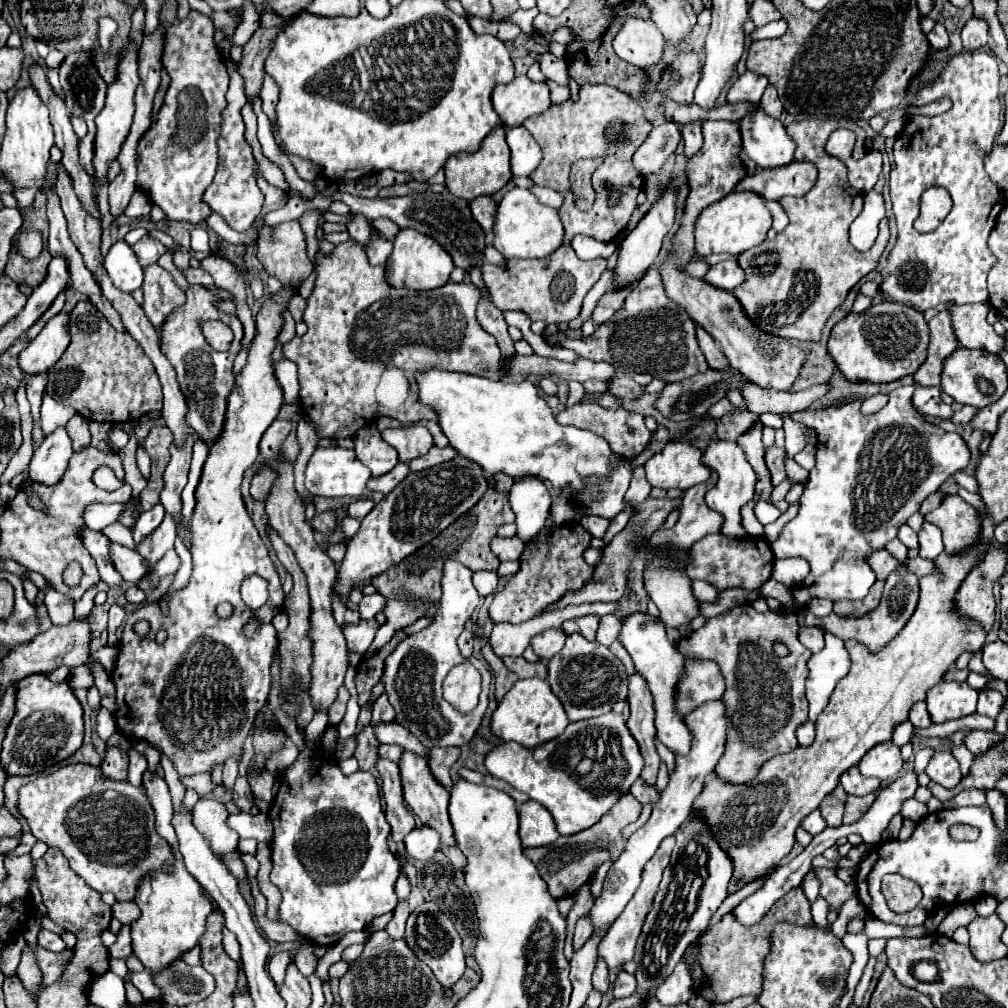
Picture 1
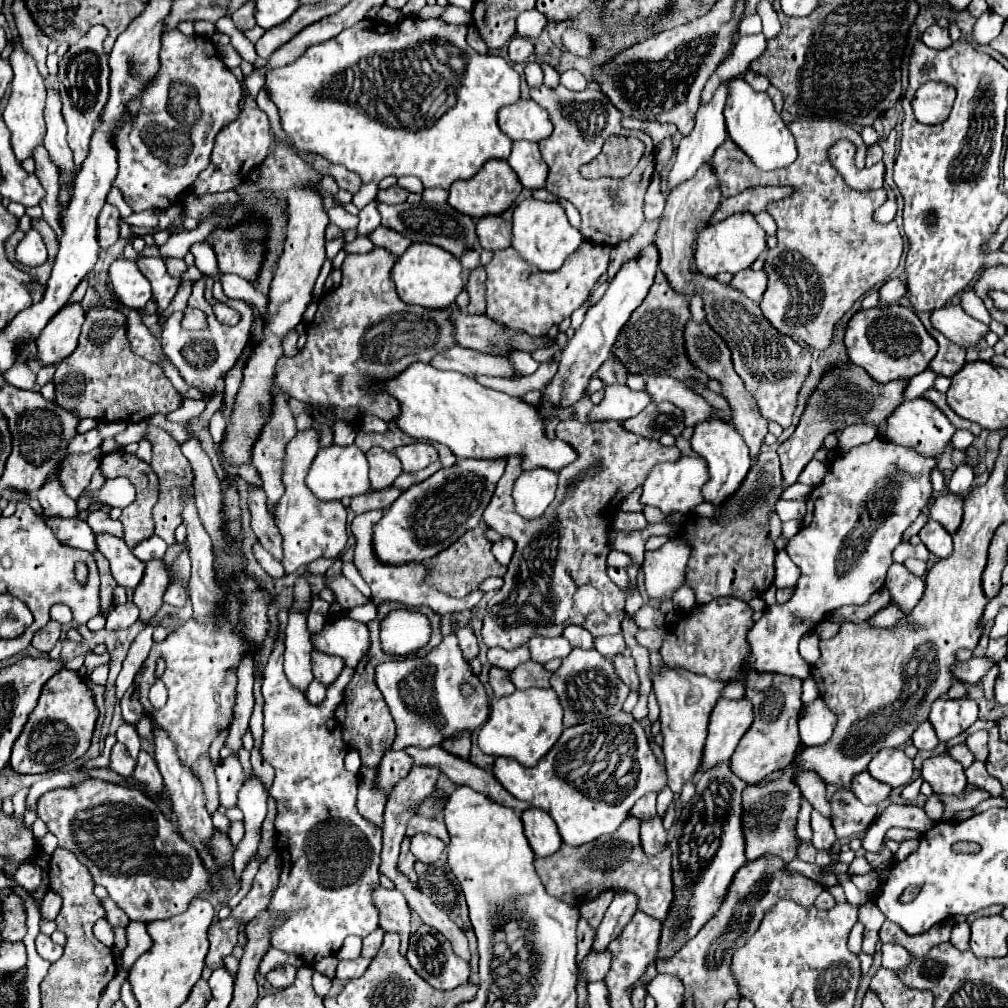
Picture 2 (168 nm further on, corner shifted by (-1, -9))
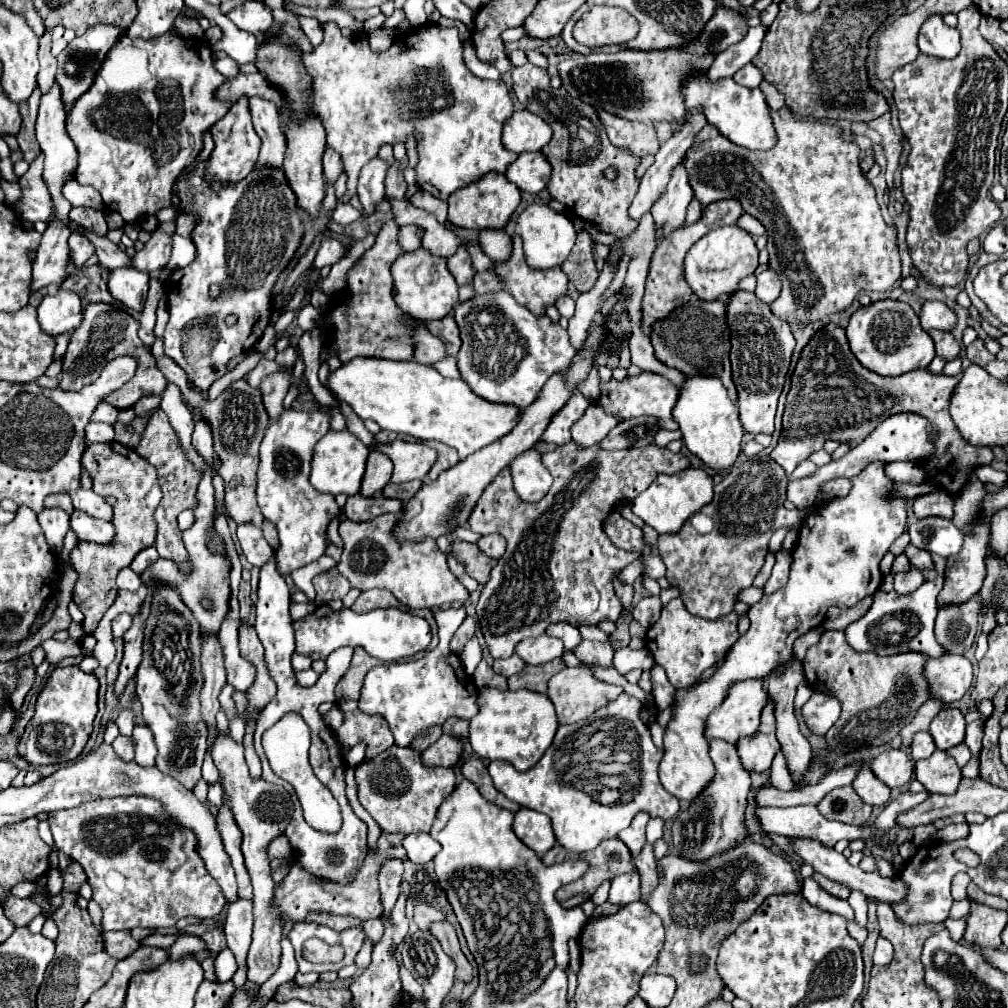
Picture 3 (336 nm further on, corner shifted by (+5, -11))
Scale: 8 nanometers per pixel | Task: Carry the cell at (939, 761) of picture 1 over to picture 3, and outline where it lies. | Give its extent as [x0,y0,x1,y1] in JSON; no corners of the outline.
[916,750,962,794]

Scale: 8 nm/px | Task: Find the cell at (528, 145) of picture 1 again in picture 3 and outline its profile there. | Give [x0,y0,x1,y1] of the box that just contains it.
[506,152,550,194]

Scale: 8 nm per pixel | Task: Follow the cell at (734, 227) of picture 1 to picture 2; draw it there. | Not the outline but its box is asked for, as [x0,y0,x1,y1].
[694,214,766,278]

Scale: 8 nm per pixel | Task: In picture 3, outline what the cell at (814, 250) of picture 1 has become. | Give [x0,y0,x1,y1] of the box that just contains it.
[686,108,900,326]

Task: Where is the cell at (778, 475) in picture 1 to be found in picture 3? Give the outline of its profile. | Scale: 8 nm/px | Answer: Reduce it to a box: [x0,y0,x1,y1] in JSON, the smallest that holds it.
[770,324,992,492]

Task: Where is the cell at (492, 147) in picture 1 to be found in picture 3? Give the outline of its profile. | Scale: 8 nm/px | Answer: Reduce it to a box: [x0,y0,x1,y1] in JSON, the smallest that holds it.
[448,172,520,230]

